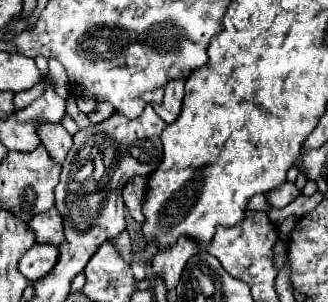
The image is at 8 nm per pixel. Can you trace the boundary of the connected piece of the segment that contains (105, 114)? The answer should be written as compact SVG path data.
M98 103L96 109L94 109L92 113L88 113L88 119L90 119L90 123L102 123L102 121L106 121L112 113L114 113L114 107L110 107L108 103Z

